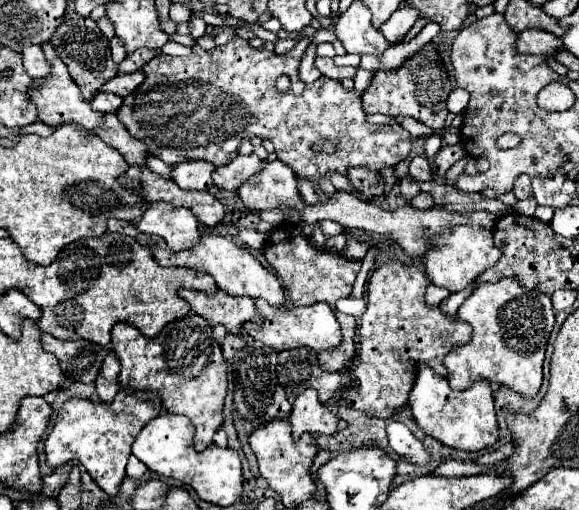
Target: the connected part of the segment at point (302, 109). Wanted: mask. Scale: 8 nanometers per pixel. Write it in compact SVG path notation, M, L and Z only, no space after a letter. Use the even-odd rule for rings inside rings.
M235 36L227 44L217 46L213 50L193 46L193 52L185 58L159 54L143 66L147 78L139 86L139 90L135 90L135 94L123 98L123 104L117 110L117 118L123 122L131 136L147 144L149 154L161 158L165 164L205 160L219 166L233 160L237 156L237 146L243 142L243 138L251 136L269 138L275 144L279 160L289 164L295 174L303 178L315 178L315 182L321 176L327 176L327 172L331 170L337 170L341 174L345 174L349 166L369 166L373 170L381 170L383 166L395 166L397 162L401 162L411 152L411 136L403 126L369 124L365 112L361 110L359 94L355 90L345 90L341 82L319 78L311 84L305 84L299 80L297 68L301 52L305 52L309 44L309 38L301 38L289 54L279 56L275 52L251 48L249 40ZM281 74L291 78L291 88L287 92L279 92L275 88L275 80ZM326 141L331 141L337 146L335 154L317 150L319 144Z

